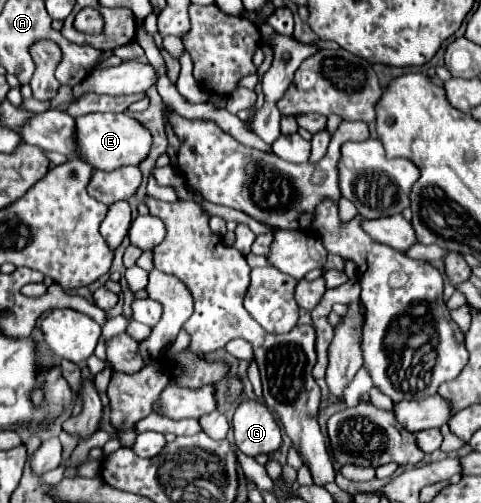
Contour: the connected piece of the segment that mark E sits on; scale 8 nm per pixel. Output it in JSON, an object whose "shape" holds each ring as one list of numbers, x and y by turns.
{"shape":[[85,114,75,118,75,146,79,158,95,170,115,170,145,160,151,150,151,134,127,114]]}

